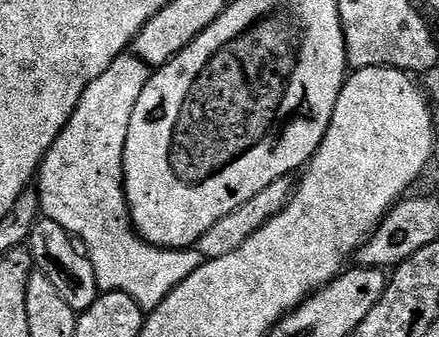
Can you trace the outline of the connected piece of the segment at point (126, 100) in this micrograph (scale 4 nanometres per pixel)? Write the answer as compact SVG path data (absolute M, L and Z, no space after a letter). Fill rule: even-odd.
M124 52L120 58L113 60L113 64L109 64L109 68L105 68L105 72L101 72L89 88L85 88L69 124L65 124L55 143L47 149L43 165L37 171L42 217L61 224L61 228L78 239L93 264L100 291L125 292L125 296L133 296L133 300L137 300L144 312L156 310L161 300L165 300L165 296L169 296L181 280L189 280L189 276L193 276L193 272L197 272L205 261L197 248L164 250L161 246L149 245L131 223L127 193L123 191L123 153L129 136L129 120L133 120L133 108L137 108L137 100L141 100L141 92L145 92L145 84L152 73L152 67L135 57L134 53Z

